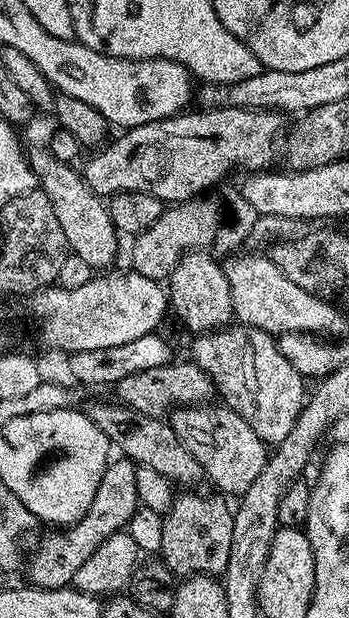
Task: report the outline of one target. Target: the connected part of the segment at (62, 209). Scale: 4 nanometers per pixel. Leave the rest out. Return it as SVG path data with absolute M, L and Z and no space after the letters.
M47 149L30 152L29 162L38 186L49 197L53 213L57 213L57 221L61 221L68 248L81 257L81 261L89 261L92 269L110 268L107 266L114 261L121 239L107 212L107 203L89 189L82 174L72 164L55 159Z

